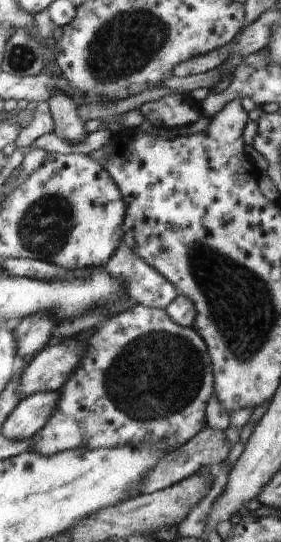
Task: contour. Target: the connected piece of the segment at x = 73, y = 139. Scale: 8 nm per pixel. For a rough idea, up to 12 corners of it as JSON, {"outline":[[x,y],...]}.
{"outline":[[56,92],[48,103],[54,133],[71,143],[83,142],[84,123],[74,102]]}

